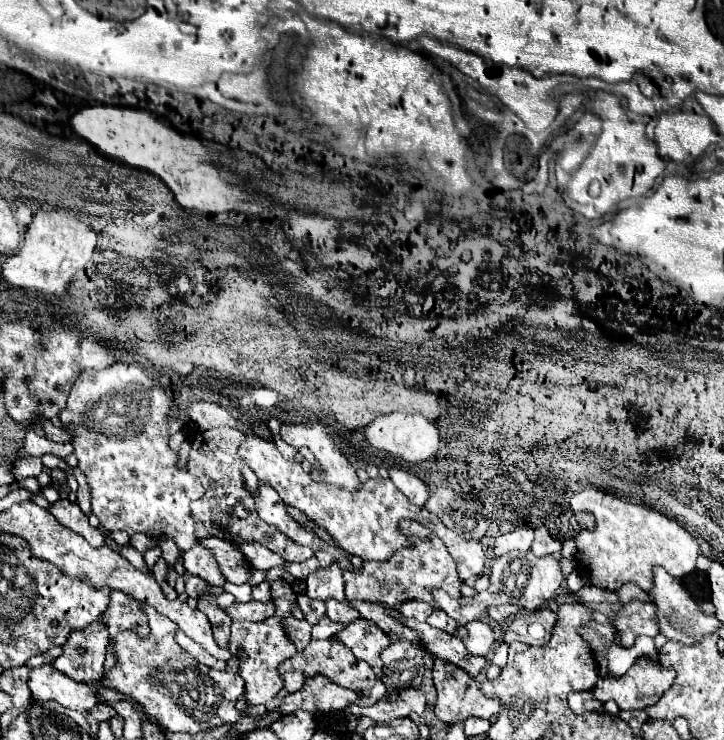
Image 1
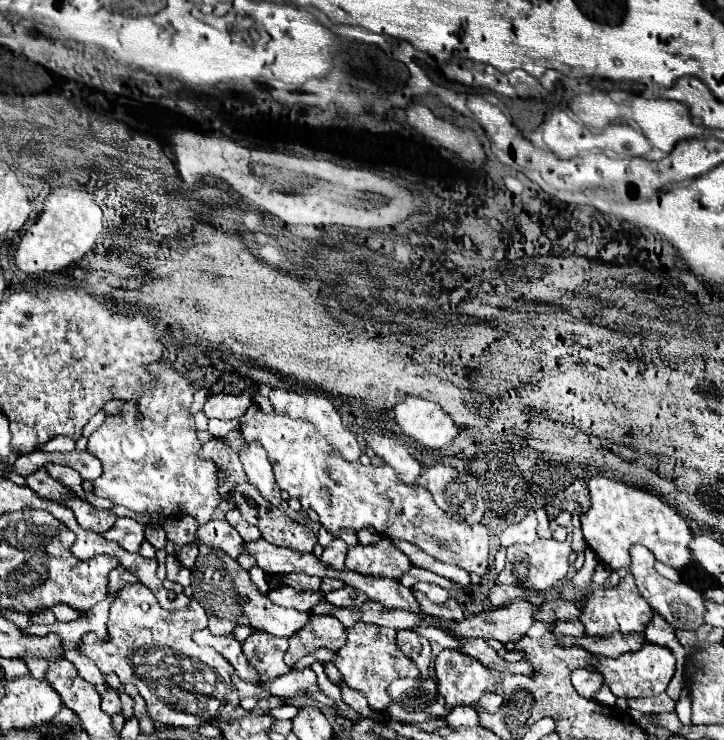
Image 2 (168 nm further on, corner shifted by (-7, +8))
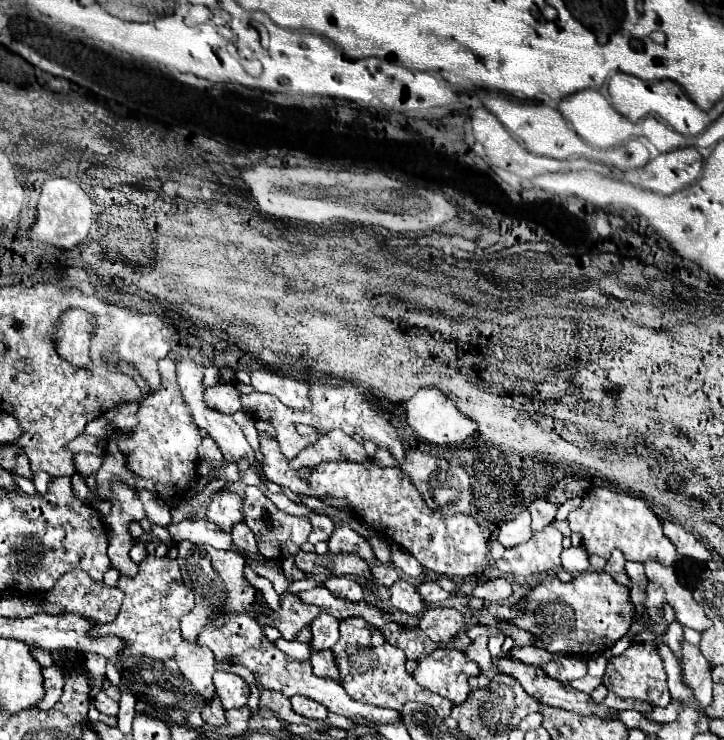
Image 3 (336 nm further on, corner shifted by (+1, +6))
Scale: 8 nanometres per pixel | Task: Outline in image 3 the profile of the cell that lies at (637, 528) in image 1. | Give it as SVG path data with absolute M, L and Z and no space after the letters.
M592 488L584 494L582 506L570 512L570 530L582 536L582 544L588 552L608 558L614 548L620 548L626 560L634 562L664 562L664 566L673 566L679 559L676 546L664 536L662 520L656 516L648 504L638 496L626 492L616 492L610 488Z

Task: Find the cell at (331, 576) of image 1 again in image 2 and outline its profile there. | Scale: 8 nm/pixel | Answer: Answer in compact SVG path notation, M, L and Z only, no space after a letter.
M340 538L340 540L332 540L332 544L328 548L324 548L324 554L320 558L320 562L336 572L342 572L346 566L344 566L344 558L346 558L346 552L348 552L348 546L346 542Z

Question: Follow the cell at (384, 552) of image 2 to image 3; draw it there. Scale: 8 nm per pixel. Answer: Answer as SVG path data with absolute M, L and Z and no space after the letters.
M336 526L334 528L334 532L332 532L330 540L328 540L328 550L332 554L338 554L338 552L358 554L366 562L372 562L374 560L374 554L372 554L370 544L360 534L356 534L354 530L350 530L348 526Z

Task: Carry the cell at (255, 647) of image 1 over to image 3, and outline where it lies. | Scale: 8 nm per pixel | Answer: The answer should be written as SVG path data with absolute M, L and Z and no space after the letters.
M218 674L218 678L214 678L214 686L216 686L216 696L220 698L224 710L240 708L240 706L248 704L250 688L248 688L246 680L242 680L240 676L234 674L234 678L232 678L232 674Z

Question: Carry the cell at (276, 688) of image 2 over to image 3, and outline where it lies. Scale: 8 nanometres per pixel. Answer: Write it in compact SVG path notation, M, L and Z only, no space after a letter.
M228 613L219 617L213 624L204 626L198 642L204 642L204 646L208 646L214 652L214 656L224 664L238 664L238 662L246 664L246 668L256 676L256 680L262 686L266 686L268 690L282 692L286 698L300 694L300 696L306 696L306 698L312 698L312 700L324 704L330 712L340 714L344 718L364 716L366 720L370 720L374 724L402 724L400 714L396 714L394 710L362 704L362 702L348 698L348 694L336 680L316 676L312 672L312 664L308 660L296 660L296 658L284 654L274 642L270 642L266 638L264 630L258 626L256 620L252 620L250 614Z

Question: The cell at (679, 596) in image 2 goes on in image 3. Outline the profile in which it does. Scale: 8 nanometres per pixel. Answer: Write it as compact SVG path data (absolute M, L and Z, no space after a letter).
M612 550L610 558L606 560L604 572L608 572L616 582L628 586L628 584L630 584L630 578L628 578L628 574L626 574L626 570L624 570L624 564L626 564L624 554L620 554L620 550Z

